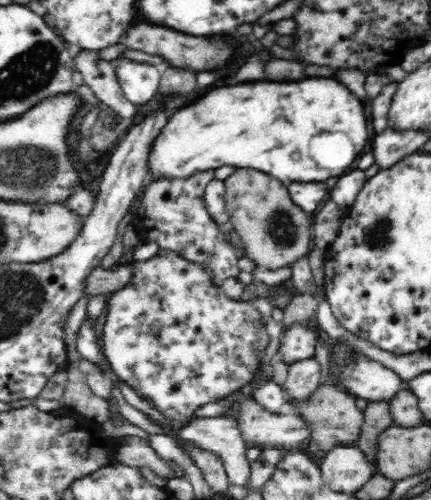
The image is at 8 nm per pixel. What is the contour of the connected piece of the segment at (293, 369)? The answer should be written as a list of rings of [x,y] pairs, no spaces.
[[[314,358],[292,363],[282,386],[286,400],[307,401],[318,389],[319,380],[321,380],[321,368]]]

